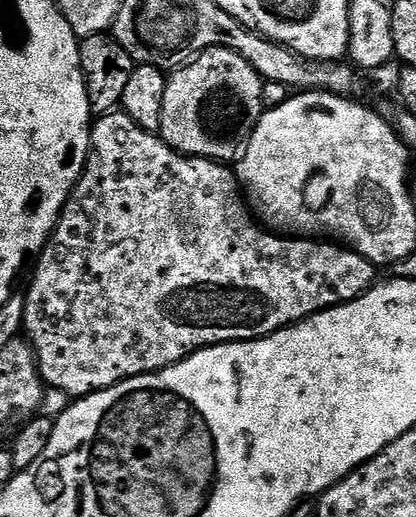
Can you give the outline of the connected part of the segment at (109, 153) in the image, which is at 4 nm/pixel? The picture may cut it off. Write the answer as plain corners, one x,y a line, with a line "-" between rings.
126,113
102,114
93,121
92,148
88,152
88,162
84,165
80,179
76,181
68,203
64,205
64,211
56,221
56,230
35,259
36,271
24,294
23,333
27,341
31,342
32,351
36,353
40,377
49,387
61,389
72,400
84,398
87,394
105,390
131,378
165,370
208,346
222,346
226,342
253,342
255,338
265,338
275,330
282,330
293,322
301,322
304,318
320,310
329,310
331,306
338,306
341,302
354,300
372,289
377,281
377,267
347,245
332,240
313,240
308,236
267,234
263,230
265,227
254,217
242,193
239,177
233,171
231,174
228,169
227,165
211,162
208,158
192,158
189,154
178,153
161,140
159,133
142,129

